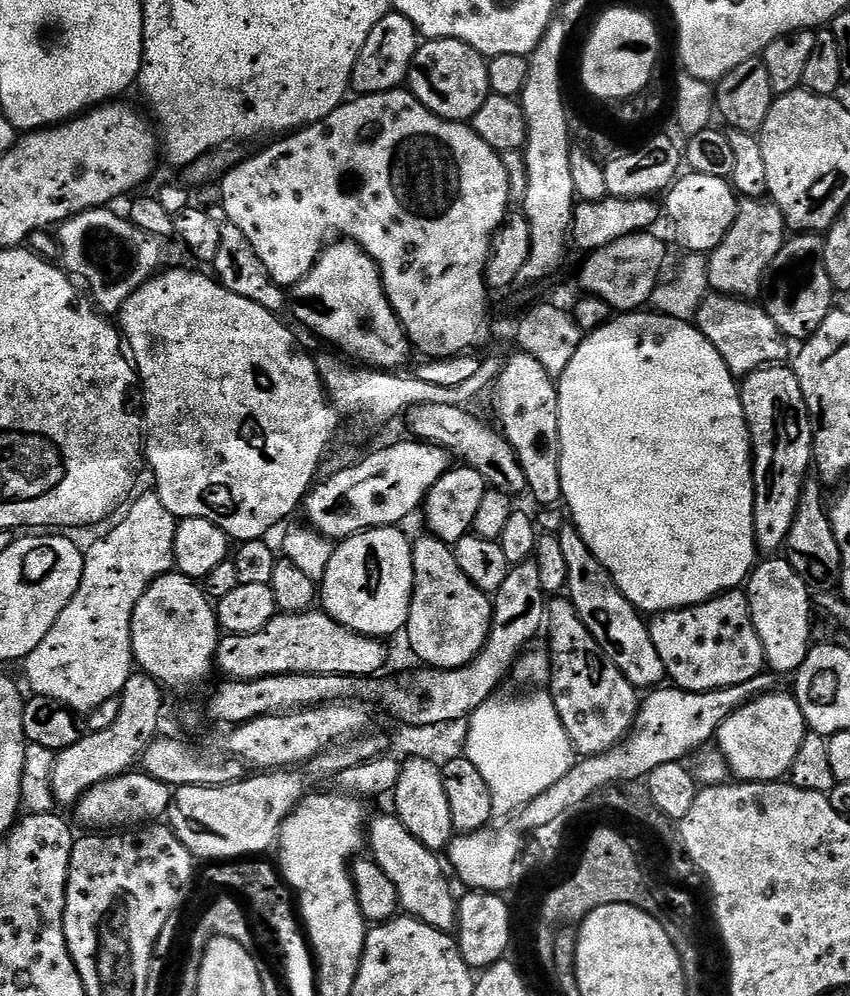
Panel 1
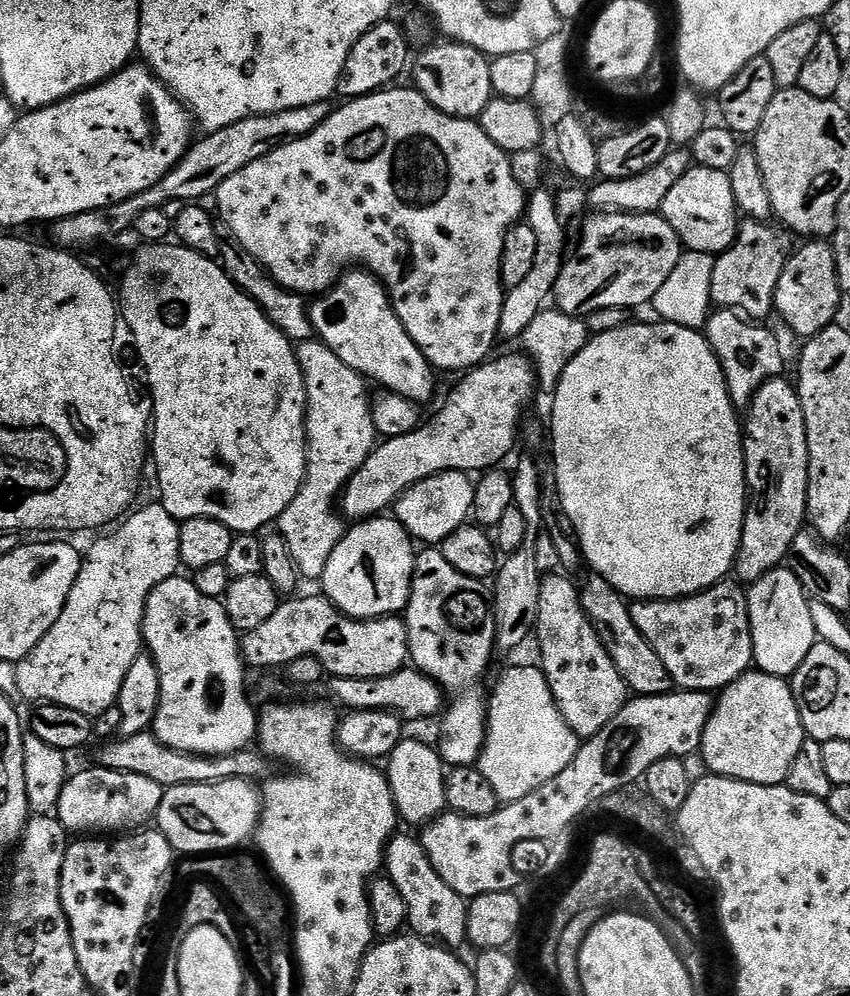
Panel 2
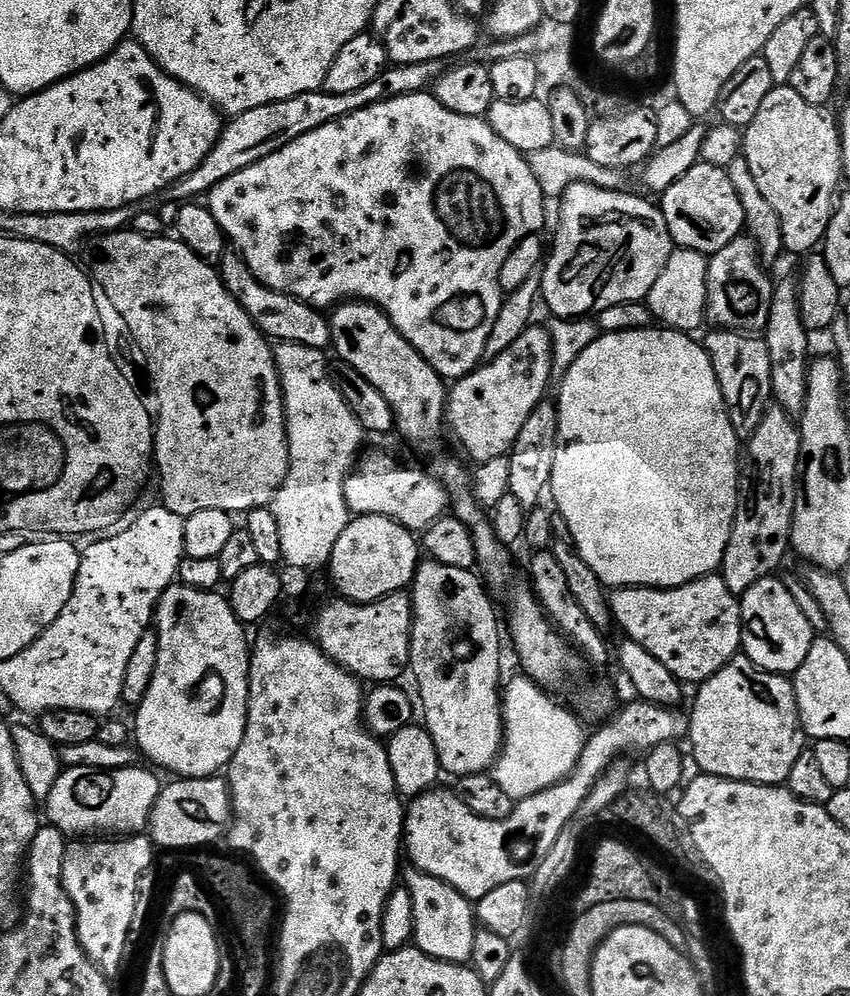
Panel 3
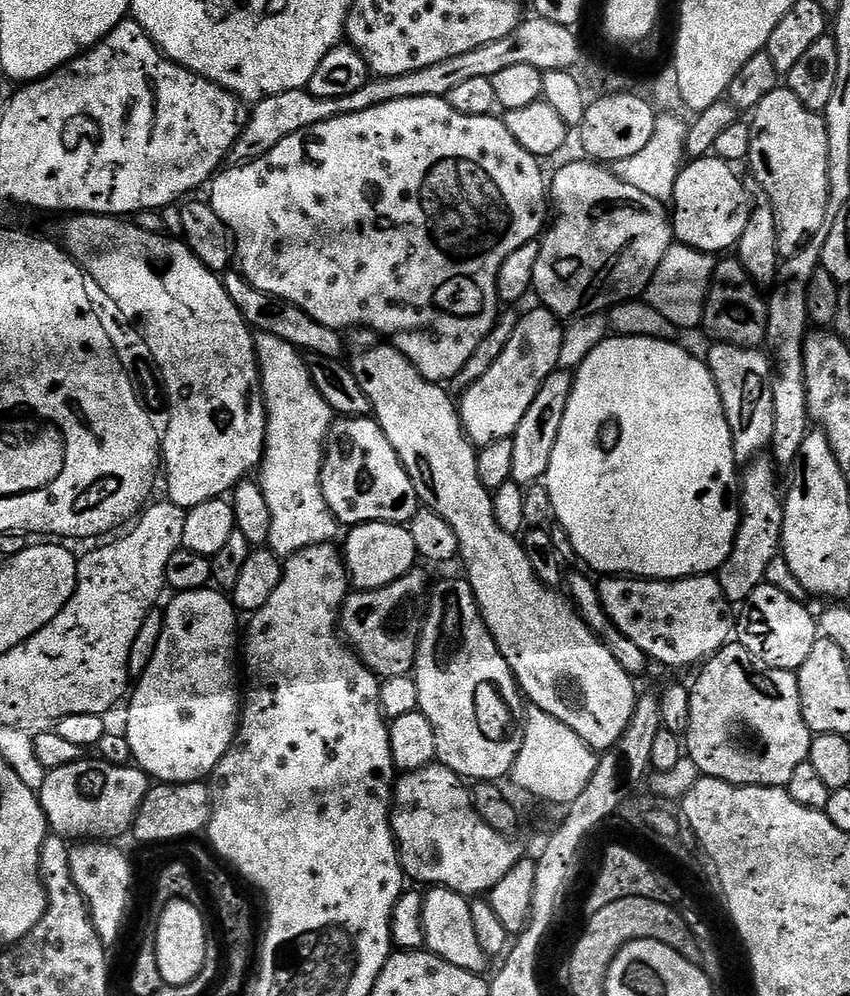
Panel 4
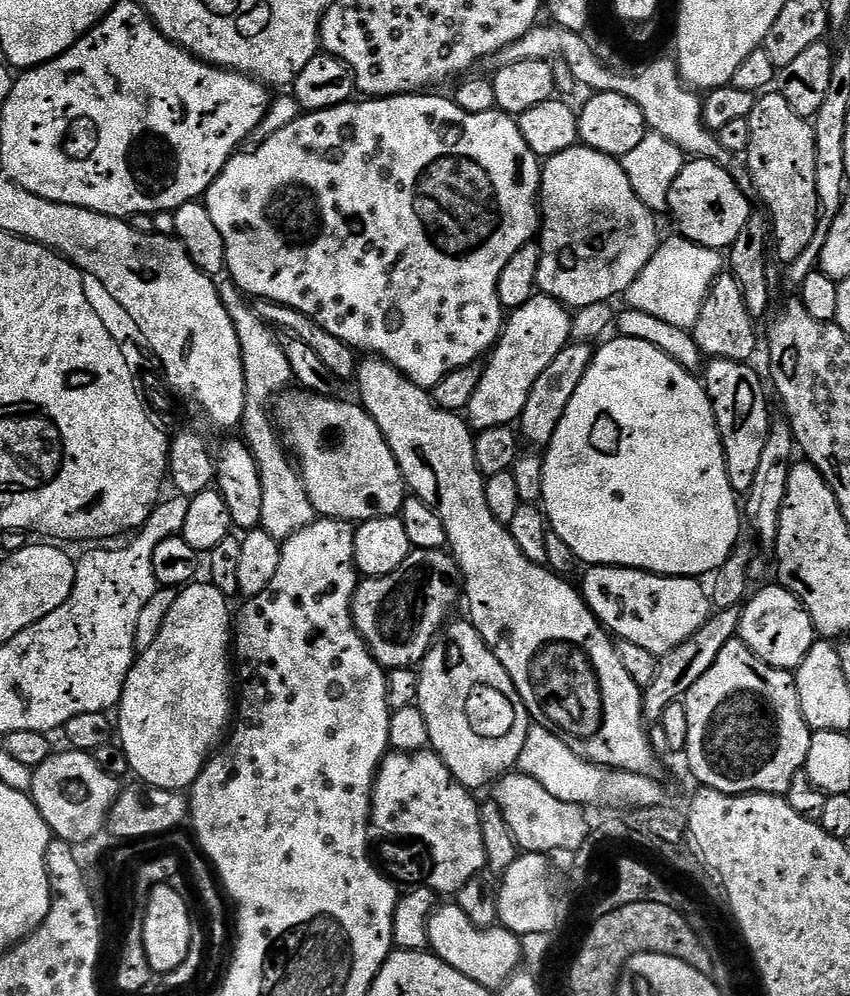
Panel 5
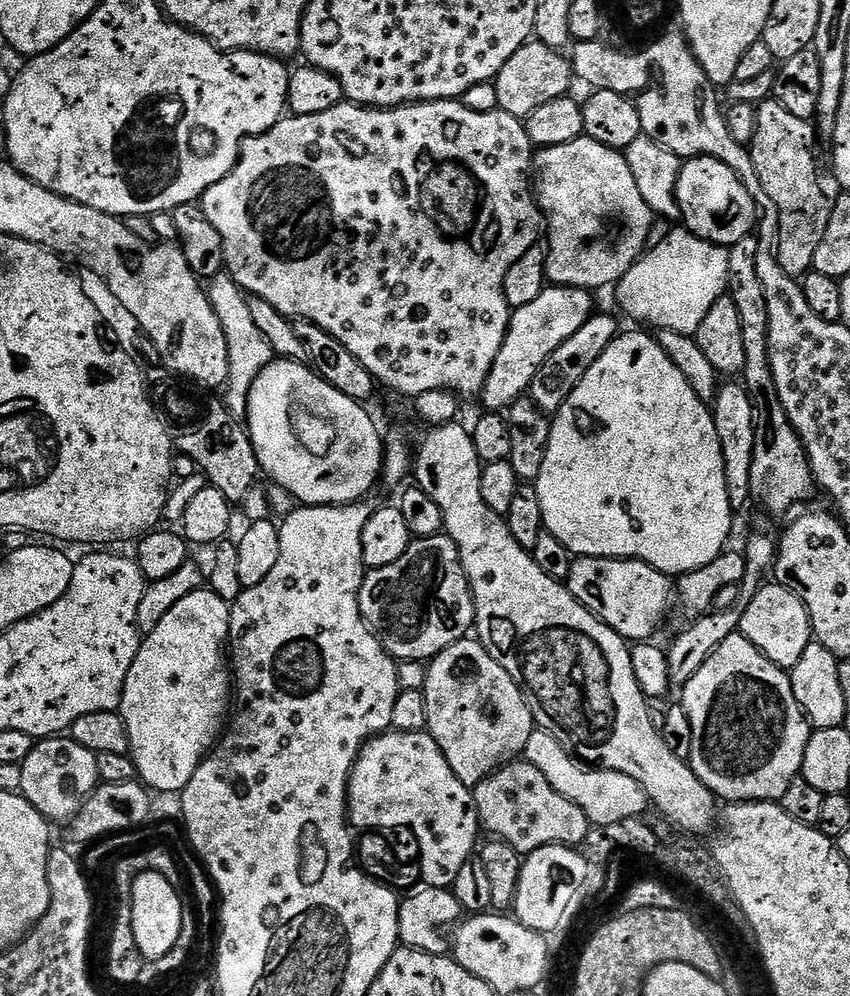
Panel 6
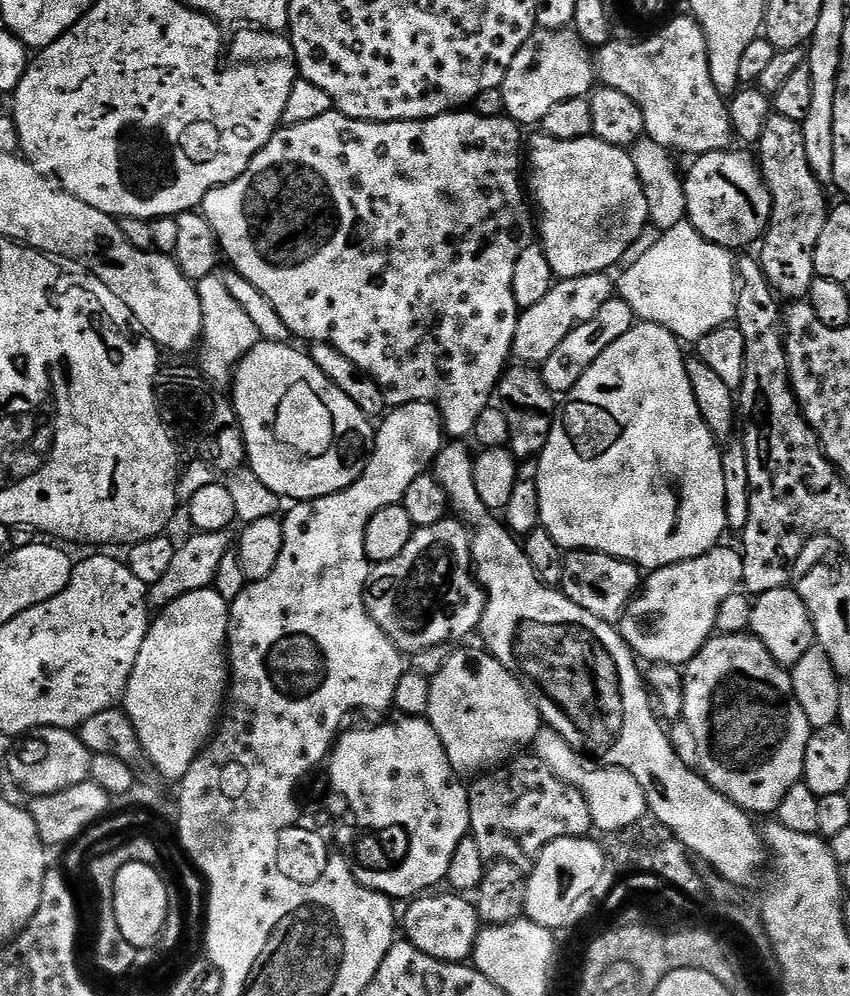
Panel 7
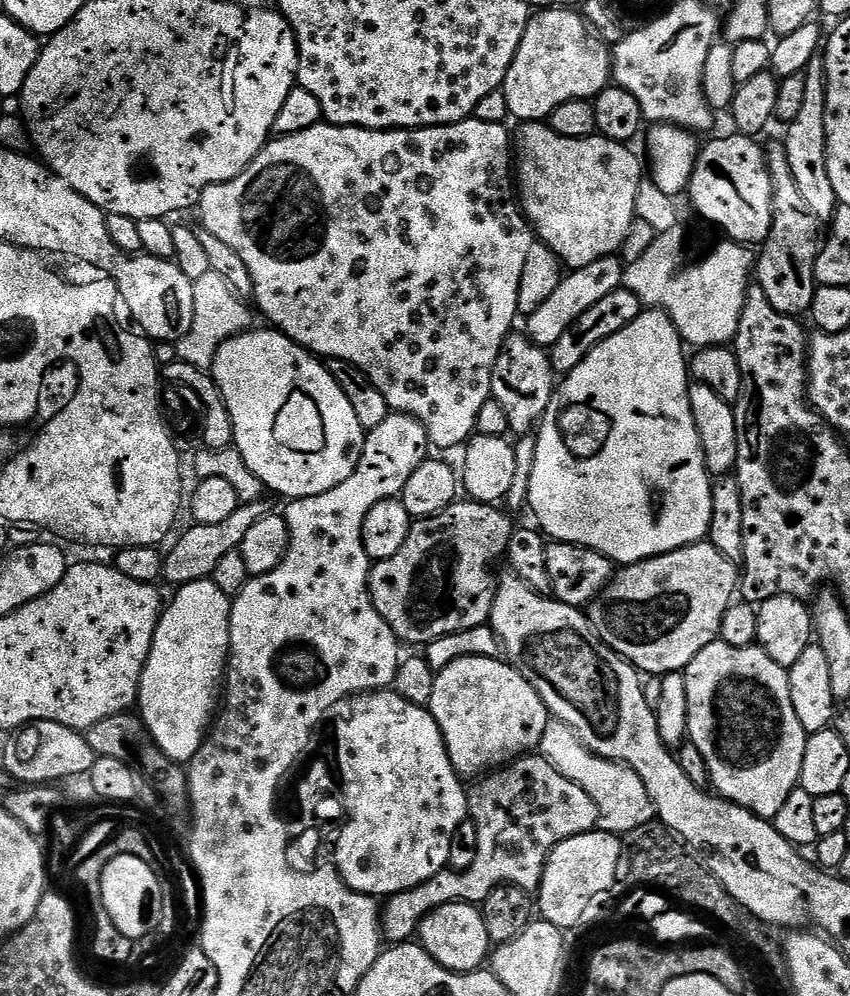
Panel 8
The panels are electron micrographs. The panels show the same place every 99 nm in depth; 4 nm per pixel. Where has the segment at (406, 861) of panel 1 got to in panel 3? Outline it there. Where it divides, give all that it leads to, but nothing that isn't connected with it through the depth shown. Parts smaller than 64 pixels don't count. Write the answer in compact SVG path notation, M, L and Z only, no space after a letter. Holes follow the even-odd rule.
M409 871L406 887L412 893L414 902L414 937L415 947L420 948L427 956L445 960L451 964L467 965L474 954L474 938L478 931L478 921L473 901L458 894L454 886L442 882L423 872Z

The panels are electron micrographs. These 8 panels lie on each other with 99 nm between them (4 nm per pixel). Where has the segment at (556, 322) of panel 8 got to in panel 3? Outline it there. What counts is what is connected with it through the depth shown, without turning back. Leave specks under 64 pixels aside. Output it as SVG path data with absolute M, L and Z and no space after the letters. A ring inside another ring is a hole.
M528 327L521 336L514 338L514 346L506 346L502 354L491 357L487 362L481 363L475 372L455 381L447 393L447 427L452 427L453 438L460 443L461 450L472 459L473 465L490 462L490 458L508 456L531 412L545 399L544 391L552 380L552 338L547 327L536 327Z

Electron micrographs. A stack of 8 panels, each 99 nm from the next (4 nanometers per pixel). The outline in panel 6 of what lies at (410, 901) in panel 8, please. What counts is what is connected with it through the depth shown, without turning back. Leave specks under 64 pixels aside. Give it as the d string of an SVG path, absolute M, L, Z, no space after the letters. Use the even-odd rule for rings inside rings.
M523 758L491 772L482 782L474 785L472 797L476 803L476 813L480 816L483 831L489 837L510 842L510 846L514 846L514 850L518 850L522 854L551 844L583 845L590 831L588 819L582 809L574 802L570 802L570 798L558 794L558 790L554 790L554 786L550 786L550 782L546 782L542 770L538 770L538 766L529 764Z

